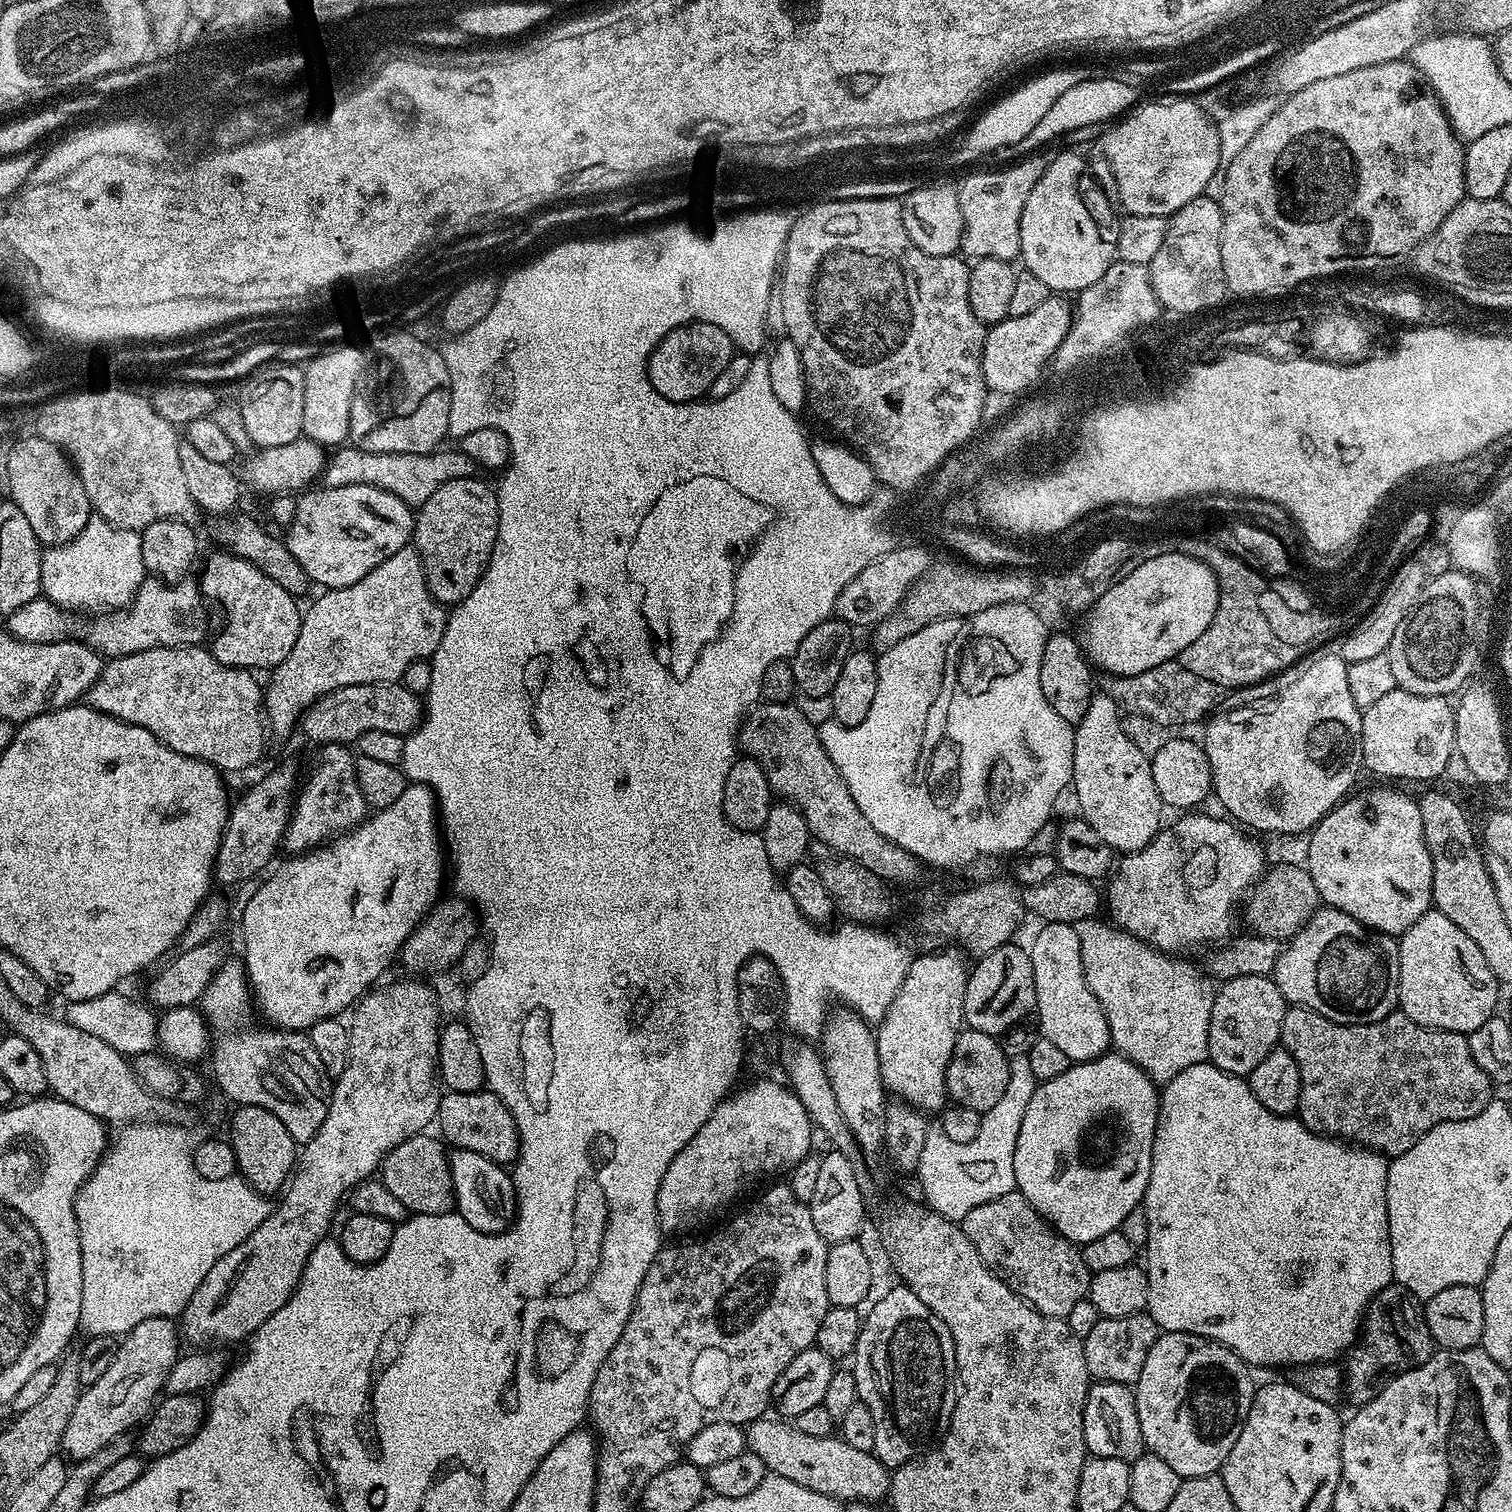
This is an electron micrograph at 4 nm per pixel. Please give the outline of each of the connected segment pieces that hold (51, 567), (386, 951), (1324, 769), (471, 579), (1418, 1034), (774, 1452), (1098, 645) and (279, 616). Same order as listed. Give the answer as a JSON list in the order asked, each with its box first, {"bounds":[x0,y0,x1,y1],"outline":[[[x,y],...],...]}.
[{"bounds":[40,515,146,614],"outline":[[[93,515],[88,525],[69,544],[49,547],[41,555],[40,565],[42,566],[40,591],[46,599],[65,610],[81,608],[82,611],[88,612],[87,614],[103,614],[109,610],[127,608],[136,597],[140,583],[146,578],[140,532],[131,532],[128,528],[114,526],[98,515]]]},{"bounds":[240,783,446,1032],"outline":[[[409,783],[406,787],[404,787],[402,794],[396,799],[396,801],[394,801],[392,805],[373,811],[371,815],[365,819],[364,823],[356,825],[355,828],[335,837],[335,839],[333,839],[331,842],[325,843],[323,846],[317,846],[303,854],[296,854],[291,858],[288,858],[288,861],[286,861],[285,864],[282,865],[281,868],[278,869],[277,872],[274,873],[264,885],[262,885],[261,888],[258,889],[248,901],[245,902],[244,913],[242,913],[240,916],[240,928],[242,931],[244,931],[244,956],[242,955],[242,963],[248,974],[248,983],[250,985],[250,991],[254,997],[255,1003],[258,1005],[259,1011],[261,1008],[261,1010],[264,1011],[265,1018],[268,1019],[265,1021],[267,1021],[269,1025],[275,1026],[281,1030],[287,1030],[290,1032],[304,1032],[305,1030],[312,1028],[314,1026],[314,1022],[322,1022],[327,1016],[339,1017],[341,1014],[344,1014],[340,1012],[346,1011],[345,1013],[347,1013],[349,1009],[351,1009],[353,1005],[355,1005],[357,1001],[359,1001],[361,997],[363,997],[365,993],[367,993],[369,989],[371,989],[373,985],[377,983],[375,980],[378,979],[379,976],[391,966],[391,964],[394,964],[401,946],[403,946],[408,940],[410,933],[412,933],[412,931],[415,930],[416,925],[419,924],[420,921],[432,911],[433,904],[437,903],[437,901],[441,899],[442,893],[440,893],[440,883],[442,883],[443,880],[445,883],[446,852],[442,847],[442,828],[438,823],[438,805],[436,803],[436,795],[434,795],[433,792],[431,792],[425,786],[425,784]]]},{"bounds":[1202,647,1364,836],"outline":[[[1335,647],[1317,648],[1315,652],[1309,652],[1308,655],[1302,657],[1288,671],[1266,679],[1261,684],[1253,684],[1247,688],[1233,691],[1220,705],[1219,709],[1212,713],[1207,723],[1203,725],[1203,728],[1205,728],[1202,747],[1206,758],[1210,762],[1214,796],[1215,799],[1220,799],[1221,806],[1229,812],[1225,813],[1233,821],[1239,822],[1245,829],[1251,830],[1253,833],[1281,832],[1284,836],[1296,836],[1299,832],[1308,834],[1319,824],[1320,819],[1327,812],[1332,811],[1341,800],[1345,799],[1355,789],[1352,787],[1356,784],[1356,775],[1362,772],[1364,762],[1364,755],[1362,754],[1362,709],[1356,705],[1354,698],[1350,695],[1348,666],[1349,664],[1340,657],[1339,651]]]},{"bounds":[412,475,498,606],"outline":[[[475,475],[458,478],[454,482],[446,482],[426,498],[424,504],[419,505],[414,516],[412,540],[417,554],[424,562],[424,577],[433,598],[445,606],[461,604],[472,593],[474,586],[480,581],[488,566],[488,559],[492,557],[494,542],[498,534],[498,502],[496,493],[487,488],[482,481],[476,480]]]},{"bounds":[1280,1006,1494,1158],"outline":[[[1292,1006],[1289,1007],[1286,1018],[1282,1022],[1280,1044],[1292,1055],[1294,1062],[1298,1062],[1298,1074],[1302,1082],[1298,1118],[1303,1124],[1310,1131],[1317,1132],[1319,1136],[1331,1136],[1357,1146],[1371,1148],[1373,1152],[1379,1152],[1388,1158],[1405,1154],[1406,1150],[1410,1150],[1410,1146],[1414,1146],[1414,1142],[1418,1142],[1418,1138],[1422,1138],[1422,1134],[1434,1130],[1434,1126],[1438,1126],[1442,1122],[1462,1122],[1462,1118],[1474,1118],[1474,1114],[1481,1112],[1494,1096],[1492,1079],[1485,1074],[1482,1066],[1478,1066],[1478,1062],[1474,1062],[1474,1054],[1470,1054],[1468,1037],[1465,1033],[1427,1028],[1414,1022],[1405,1012],[1399,1010],[1391,1012],[1389,1016],[1378,1022],[1339,1024],[1309,1008]]]},{"bounds":[746,1418,889,1502],"outline":[[[780,1418],[768,1419],[754,1420],[747,1425],[746,1444],[750,1451],[762,1458],[771,1475],[790,1478],[790,1482],[798,1482],[798,1486],[806,1486],[806,1490],[826,1494],[841,1502],[877,1502],[889,1495],[889,1469],[872,1452],[858,1450],[836,1434],[814,1437],[801,1432],[795,1423]]]},{"bounds":[1082,551,1220,676],"outline":[[[1184,551],[1160,553],[1143,562],[1126,577],[1117,579],[1108,590],[1087,610],[1084,620],[1082,647],[1097,669],[1114,676],[1133,676],[1154,666],[1162,666],[1167,660],[1176,660],[1194,638],[1199,638],[1210,626],[1220,605],[1220,583],[1208,564],[1188,557]]]},{"bounds":[198,550,301,670],"outline":[[[216,550],[205,562],[198,583],[201,593],[209,601],[217,600],[224,611],[224,625],[212,644],[210,640],[211,654],[218,658],[218,662],[231,668],[271,670],[283,662],[290,650],[294,650],[294,642],[298,642],[301,605],[296,605],[299,604],[297,597],[282,590],[282,586],[278,586],[274,578],[262,574],[258,566],[227,550]]]}]

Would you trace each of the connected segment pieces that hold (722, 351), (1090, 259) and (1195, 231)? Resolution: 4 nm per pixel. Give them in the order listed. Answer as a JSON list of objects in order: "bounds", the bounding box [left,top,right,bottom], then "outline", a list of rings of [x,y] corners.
[{"bounds":[648,322,734,404],"outline":[[[693,322],[683,324],[666,338],[652,352],[648,360],[648,377],[650,382],[662,394],[662,398],[670,398],[679,404],[690,404],[707,397],[712,390],[712,384],[728,368],[734,355],[732,339],[713,324]]]},{"bounds":[1019,150,1122,294],"outline":[[[1076,150],[1068,151],[1072,152],[1064,152],[1047,161],[1042,178],[1034,182],[1034,190],[1030,190],[1026,206],[1022,206],[1019,259],[1024,260],[1023,267],[1027,272],[1046,282],[1052,294],[1079,294],[1106,274],[1108,267],[1117,259],[1116,243],[1122,219],[1118,190],[1108,163],[1102,158],[1087,160]]]},{"bounds":[1148,194,1226,314],"outline":[[[1205,194],[1186,202],[1182,210],[1173,212],[1168,222],[1166,242],[1162,242],[1162,250],[1154,254],[1152,263],[1148,268],[1148,276],[1152,280],[1152,289],[1160,299],[1161,309],[1168,308],[1175,314],[1194,314],[1205,304],[1217,301],[1223,305],[1226,300],[1226,285],[1224,283],[1224,271],[1222,270],[1222,210],[1219,199]]]}]

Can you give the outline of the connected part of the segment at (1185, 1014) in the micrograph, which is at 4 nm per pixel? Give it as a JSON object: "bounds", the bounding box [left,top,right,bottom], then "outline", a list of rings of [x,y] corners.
{"bounds":[1074,918,1218,1086],"outline":[[[1093,918],[1084,921],[1078,921],[1074,925],[1078,934],[1078,942],[1080,943],[1080,957],[1082,958],[1082,970],[1084,977],[1088,983],[1088,989],[1094,994],[1094,998],[1100,1004],[1100,1009],[1104,1012],[1104,1021],[1108,1024],[1107,1035],[1112,1036],[1112,1044],[1119,1055],[1124,1056],[1130,1062],[1134,1062],[1141,1070],[1144,1071],[1158,1086],[1169,1084],[1174,1078],[1178,1078],[1178,1074],[1182,1074],[1182,1070],[1186,1070],[1195,1064],[1203,1064],[1208,1060],[1208,1035],[1210,1034],[1210,1010],[1214,1010],[1214,998],[1218,991],[1217,985],[1214,983],[1211,975],[1199,972],[1192,964],[1187,964],[1187,959],[1177,958],[1172,954],[1160,952],[1152,945],[1139,940],[1137,936],[1132,936],[1128,932],[1121,932],[1119,928],[1111,923],[1103,924],[1100,918]]]}

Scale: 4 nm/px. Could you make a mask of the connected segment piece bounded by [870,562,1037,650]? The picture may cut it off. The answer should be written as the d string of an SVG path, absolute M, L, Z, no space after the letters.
M967 562L956 564L933 563L925 576L906 594L906 598L882 622L871 629L872 640L880 650L897 646L904 639L917 634L918 630L939 620L962 618L970 614L982 614L990 606L1003 604L1023 604L1031 601L1035 594L1037 581L1031 580L1024 570L1005 570L1002 568L978 568Z

